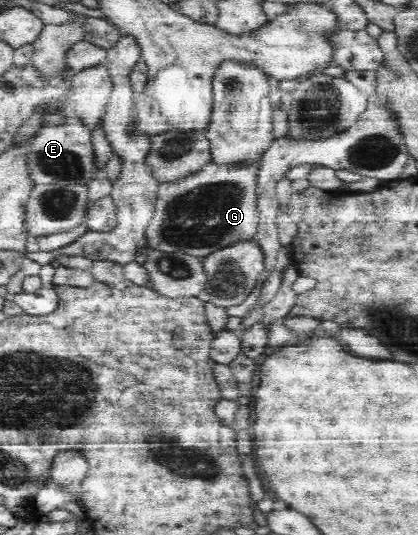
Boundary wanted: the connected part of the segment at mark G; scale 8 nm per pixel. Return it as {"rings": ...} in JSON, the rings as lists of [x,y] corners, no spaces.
{"rings":[[[208,163],[200,171],[174,182],[158,184],[150,225],[144,231],[147,247],[166,253],[181,251],[204,257],[238,239],[253,237],[259,225],[257,167],[219,167]]]}

